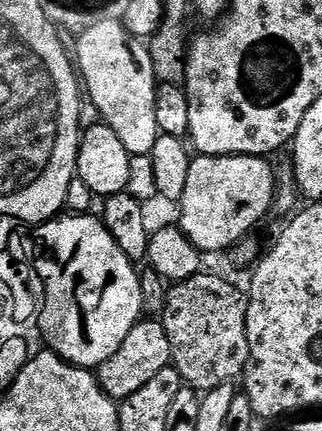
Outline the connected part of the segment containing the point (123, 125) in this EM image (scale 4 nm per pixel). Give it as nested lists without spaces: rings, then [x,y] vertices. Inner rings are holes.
[[[105,17],[102,22],[94,21],[75,40],[74,62],[78,67],[79,77],[82,79],[83,89],[87,97],[100,113],[103,125],[114,128],[118,132],[118,140],[126,144],[129,154],[151,154],[154,144],[160,139],[158,119],[154,116],[154,96],[156,95],[156,73],[152,57],[147,45],[127,30],[123,21]]]

